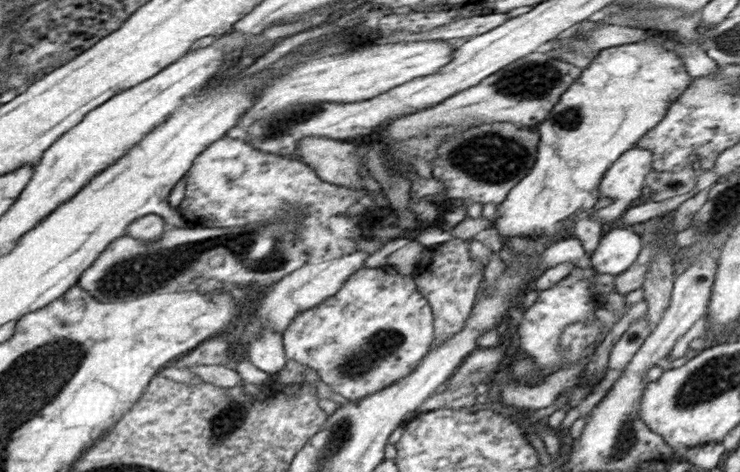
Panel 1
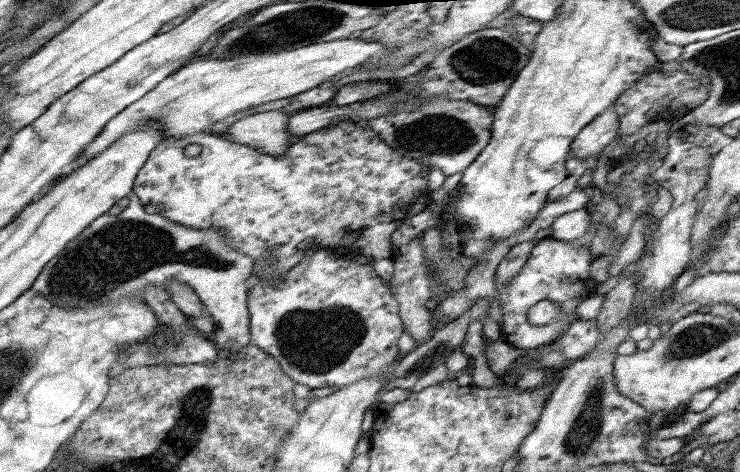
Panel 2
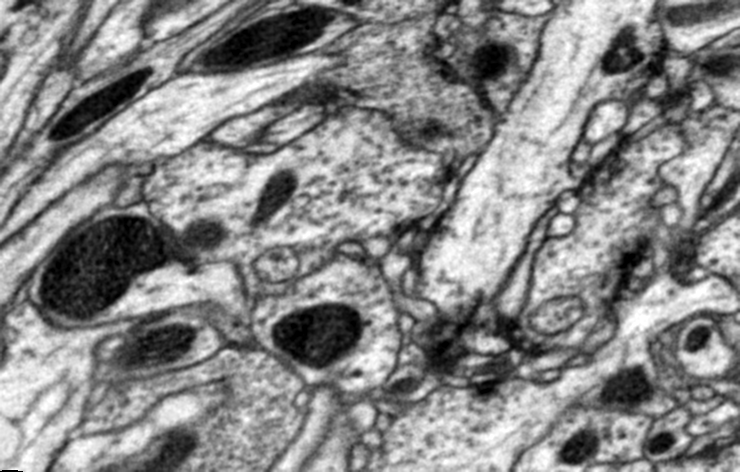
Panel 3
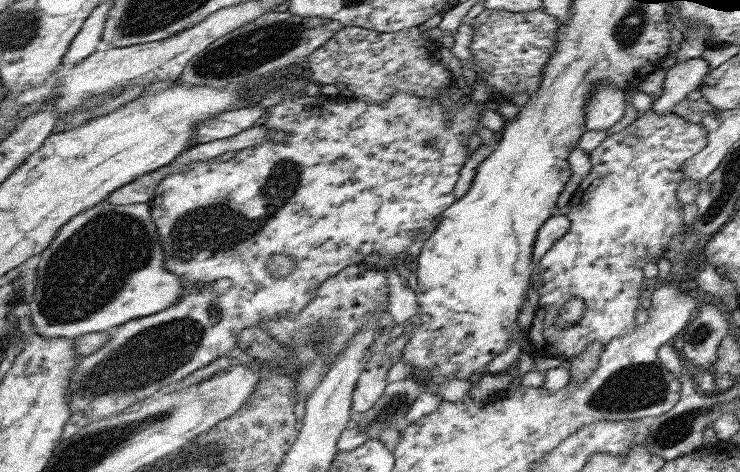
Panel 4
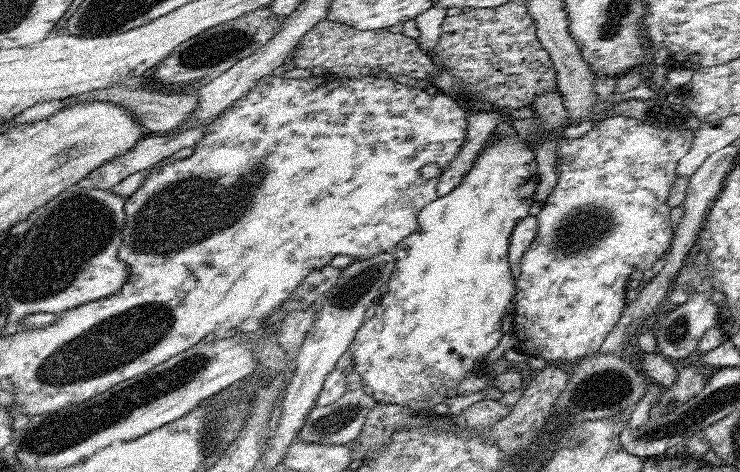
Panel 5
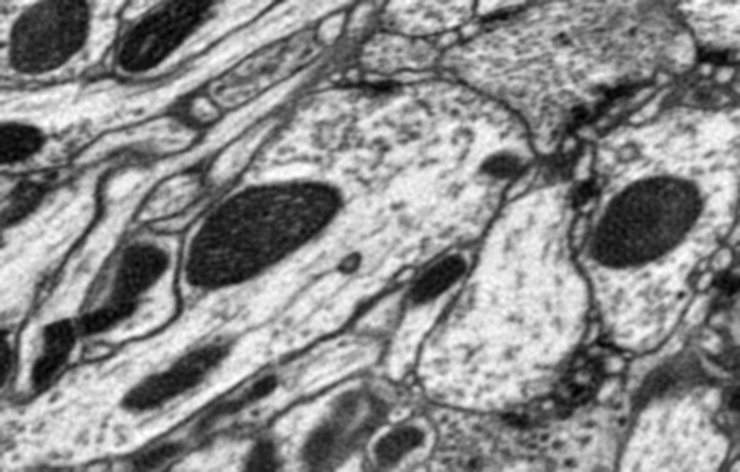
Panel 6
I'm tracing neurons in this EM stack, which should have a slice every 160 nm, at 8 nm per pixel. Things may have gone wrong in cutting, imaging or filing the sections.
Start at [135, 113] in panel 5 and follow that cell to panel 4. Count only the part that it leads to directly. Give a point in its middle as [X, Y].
[229, 123]

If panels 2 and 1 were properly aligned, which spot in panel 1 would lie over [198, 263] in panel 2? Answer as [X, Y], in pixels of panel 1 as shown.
[238, 276]

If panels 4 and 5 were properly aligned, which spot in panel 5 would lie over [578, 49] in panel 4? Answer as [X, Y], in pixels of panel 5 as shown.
[558, 49]

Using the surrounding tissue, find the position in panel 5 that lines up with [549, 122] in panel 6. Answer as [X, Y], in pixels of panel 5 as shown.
[496, 125]

